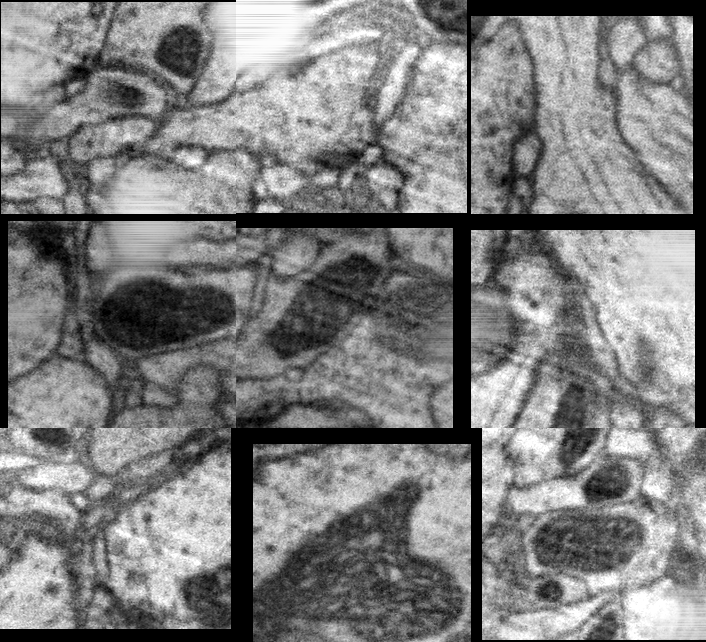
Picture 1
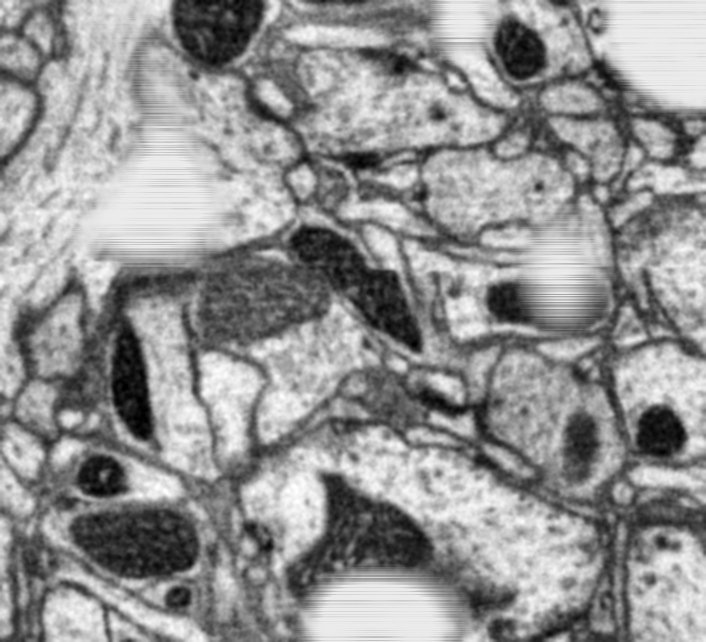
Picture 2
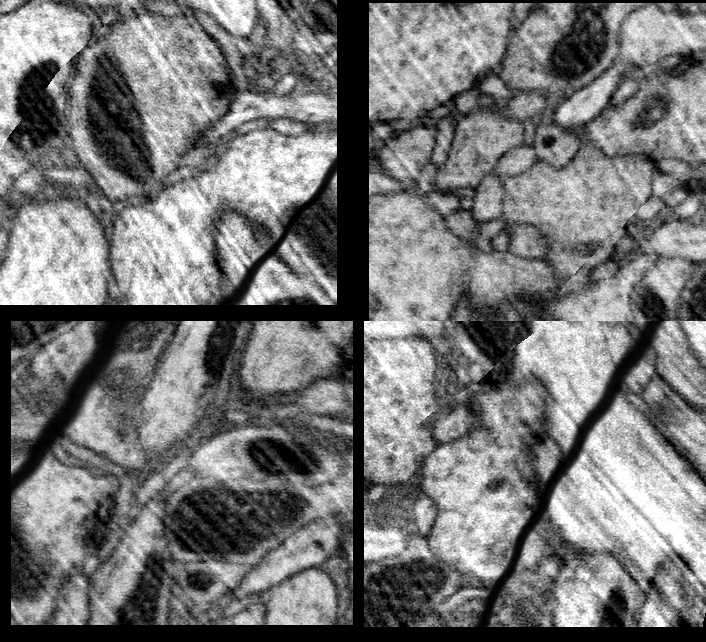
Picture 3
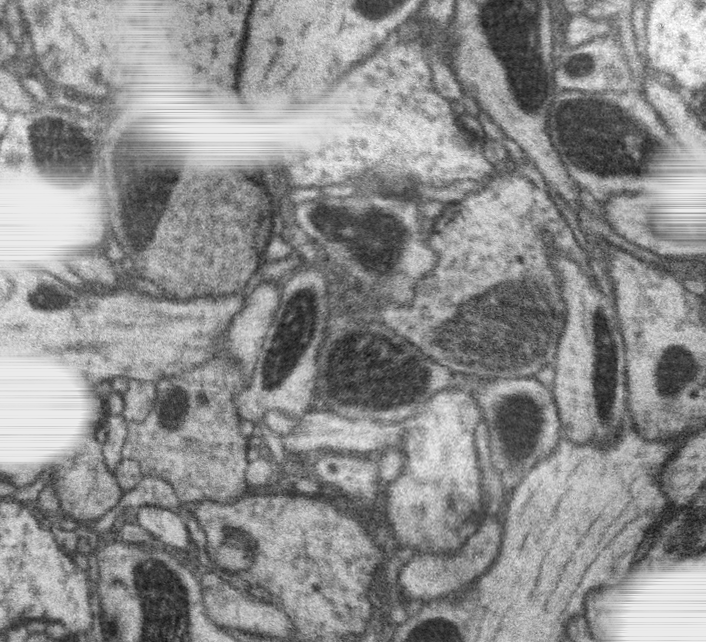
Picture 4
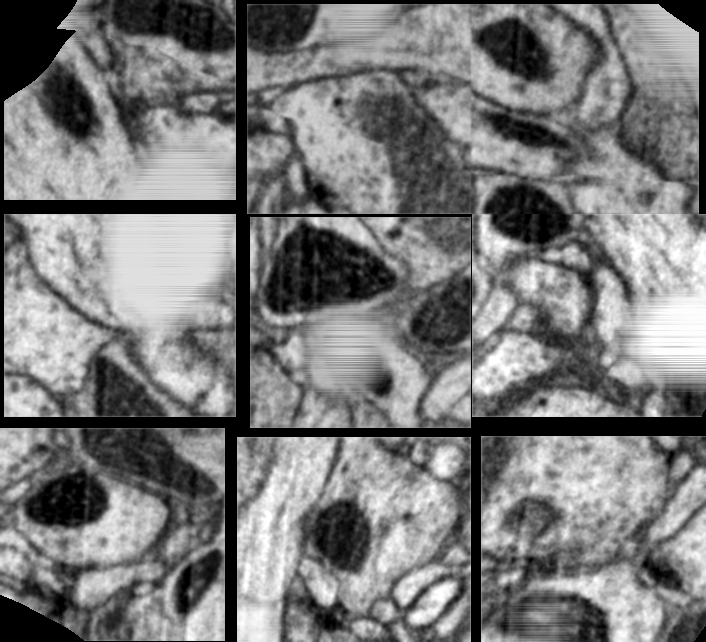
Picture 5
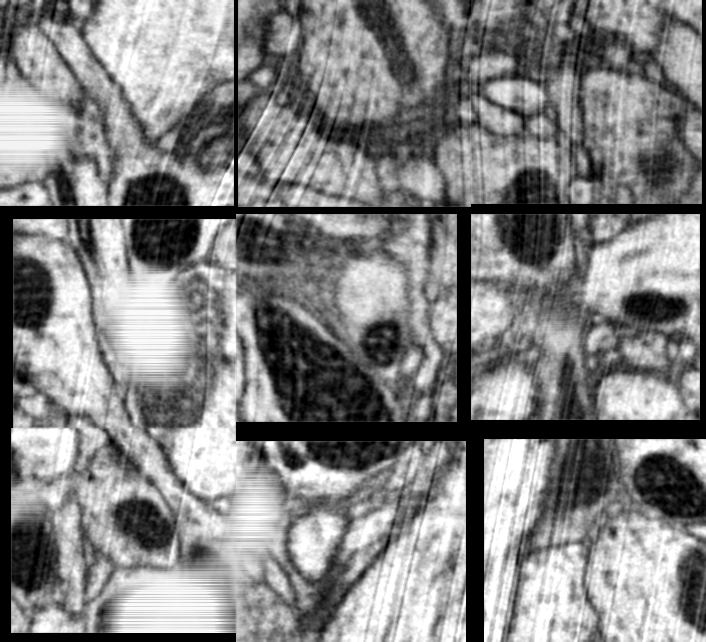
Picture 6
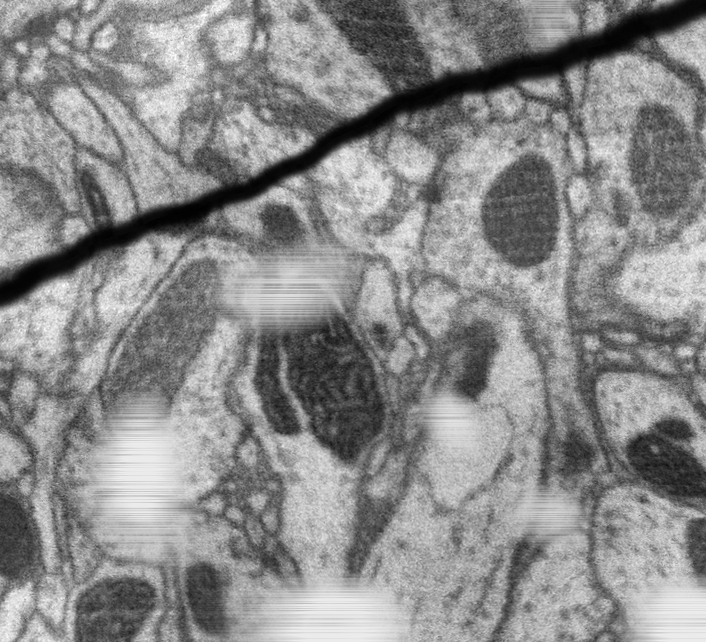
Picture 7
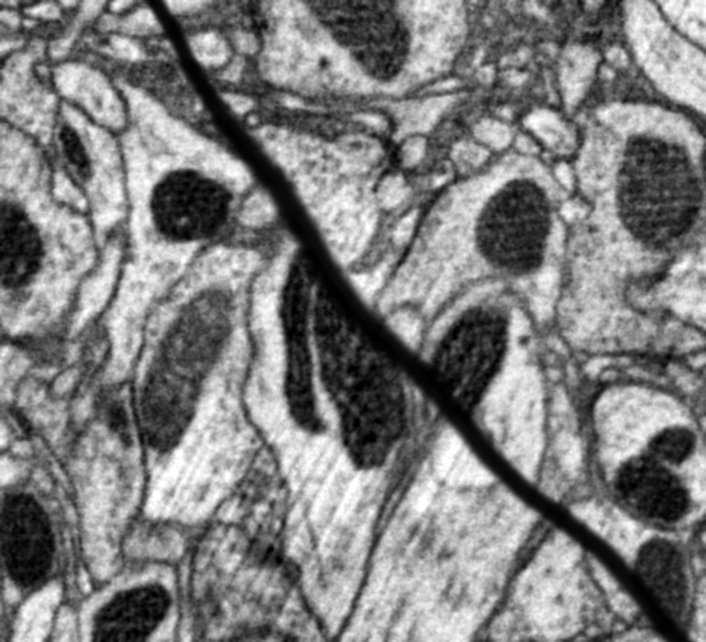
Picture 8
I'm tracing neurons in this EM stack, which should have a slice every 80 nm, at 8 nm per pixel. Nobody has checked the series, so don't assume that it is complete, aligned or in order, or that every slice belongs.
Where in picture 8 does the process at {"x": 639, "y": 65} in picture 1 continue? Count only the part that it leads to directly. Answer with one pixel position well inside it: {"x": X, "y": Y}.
{"x": 85, "y": 86}

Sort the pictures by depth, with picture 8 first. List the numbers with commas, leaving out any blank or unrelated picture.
8, 7, 6, 5, 4, 3, 2, 1

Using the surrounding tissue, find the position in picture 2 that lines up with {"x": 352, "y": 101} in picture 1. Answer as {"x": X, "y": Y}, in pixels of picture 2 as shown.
{"x": 337, "y": 112}

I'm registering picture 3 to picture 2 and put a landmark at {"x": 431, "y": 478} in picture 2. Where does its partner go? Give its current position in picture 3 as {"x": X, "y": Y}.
{"x": 262, "y": 161}

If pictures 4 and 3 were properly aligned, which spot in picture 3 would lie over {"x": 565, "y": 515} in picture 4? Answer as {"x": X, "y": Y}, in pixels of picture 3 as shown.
{"x": 588, "y": 463}

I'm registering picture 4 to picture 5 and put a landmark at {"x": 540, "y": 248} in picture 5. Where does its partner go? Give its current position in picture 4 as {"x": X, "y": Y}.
{"x": 483, "y": 452}

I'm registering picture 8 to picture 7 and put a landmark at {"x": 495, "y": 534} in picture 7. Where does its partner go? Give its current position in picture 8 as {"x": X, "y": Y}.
{"x": 508, "y": 512}

